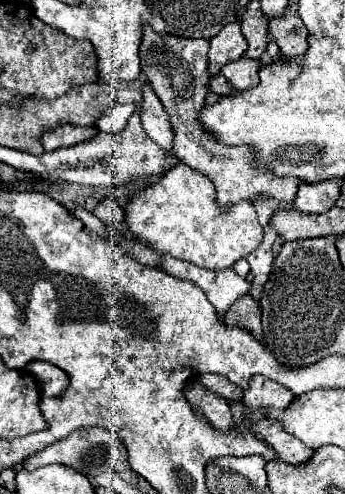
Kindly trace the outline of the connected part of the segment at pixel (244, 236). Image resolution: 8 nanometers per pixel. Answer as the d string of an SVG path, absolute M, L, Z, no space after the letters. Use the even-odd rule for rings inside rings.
M183 163L169 169L155 185L131 199L125 223L129 235L135 235L143 245L181 259L201 255L231 255L243 259L263 239L263 229L257 223L253 203L237 203L237 207L221 211L221 207L217 207L213 183Z

